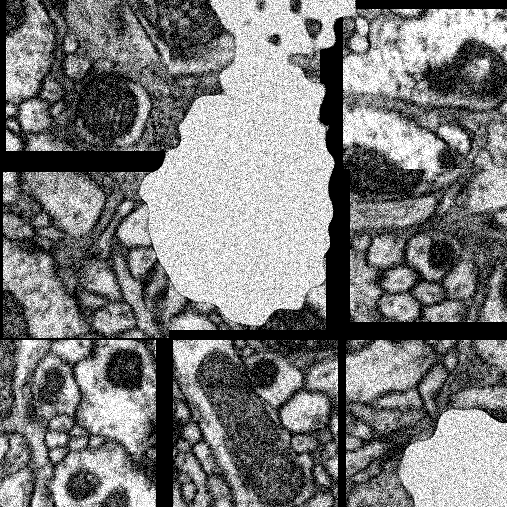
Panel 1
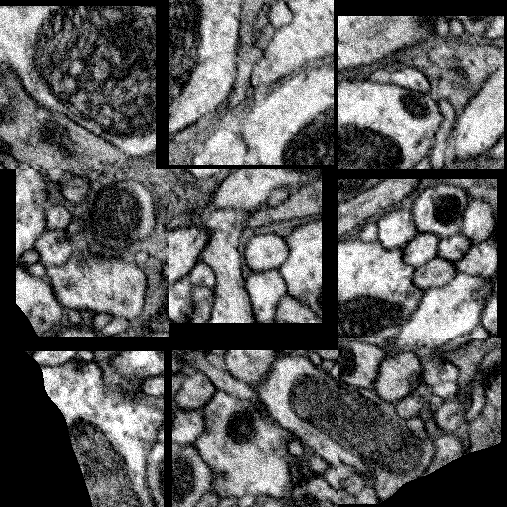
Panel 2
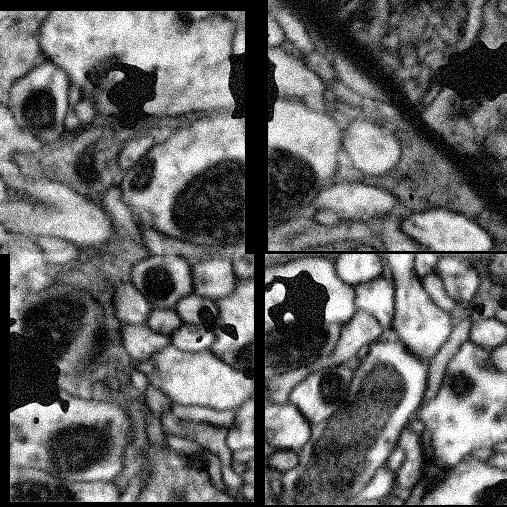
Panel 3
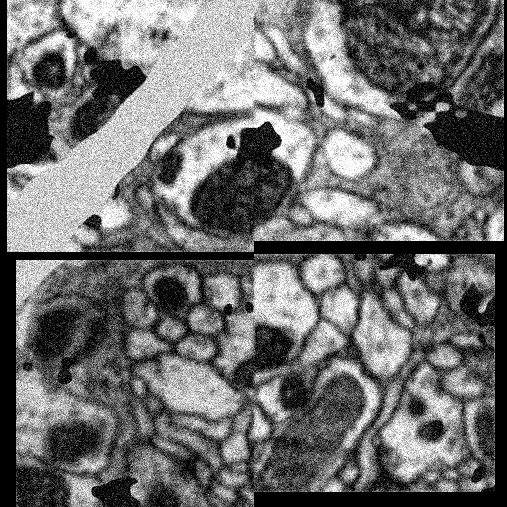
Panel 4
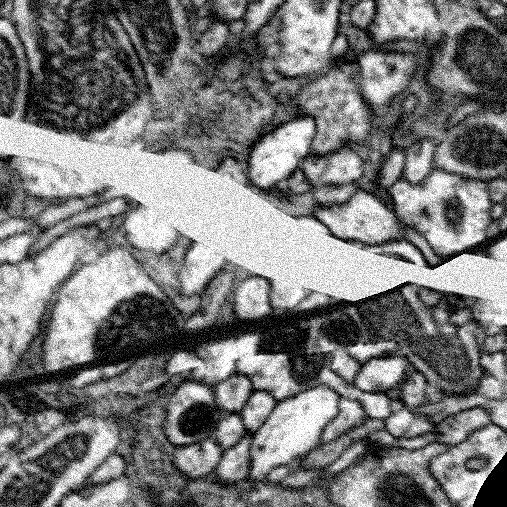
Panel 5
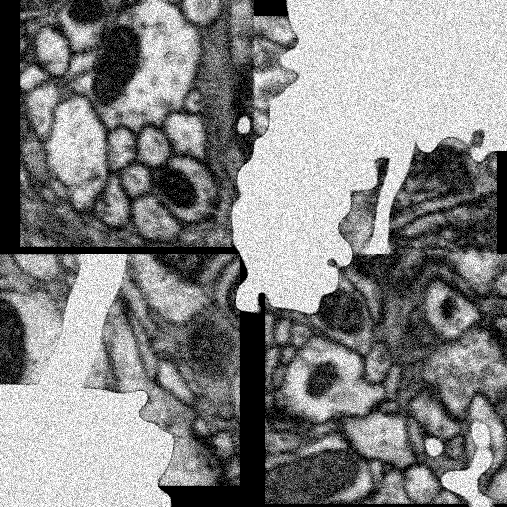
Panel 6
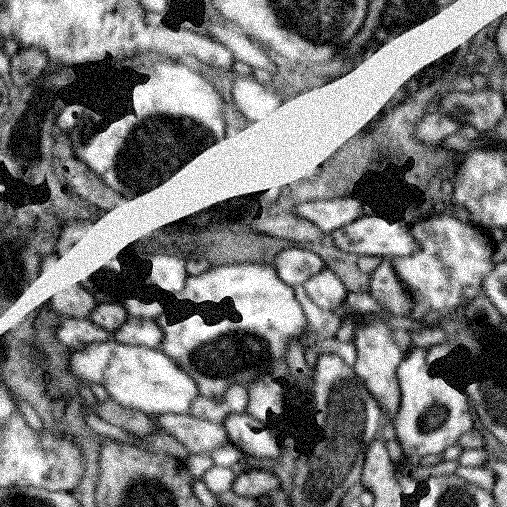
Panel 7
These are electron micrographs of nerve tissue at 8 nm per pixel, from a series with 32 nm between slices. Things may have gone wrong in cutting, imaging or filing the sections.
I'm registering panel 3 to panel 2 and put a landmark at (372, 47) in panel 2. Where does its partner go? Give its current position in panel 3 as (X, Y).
(160, 103)

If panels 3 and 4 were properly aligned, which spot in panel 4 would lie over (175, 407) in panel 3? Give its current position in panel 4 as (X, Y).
(172, 414)

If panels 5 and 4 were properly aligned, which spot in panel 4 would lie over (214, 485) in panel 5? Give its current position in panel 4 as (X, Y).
(114, 331)

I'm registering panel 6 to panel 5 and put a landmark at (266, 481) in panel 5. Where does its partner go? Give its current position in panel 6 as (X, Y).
(68, 199)

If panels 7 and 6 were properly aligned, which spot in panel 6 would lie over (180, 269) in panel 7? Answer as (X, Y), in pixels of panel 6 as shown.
(191, 117)

